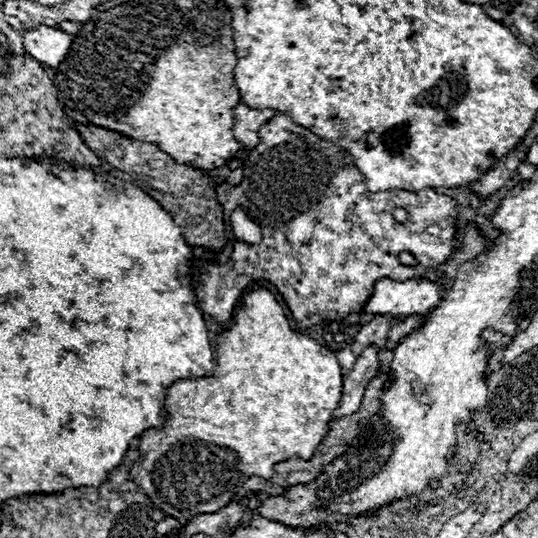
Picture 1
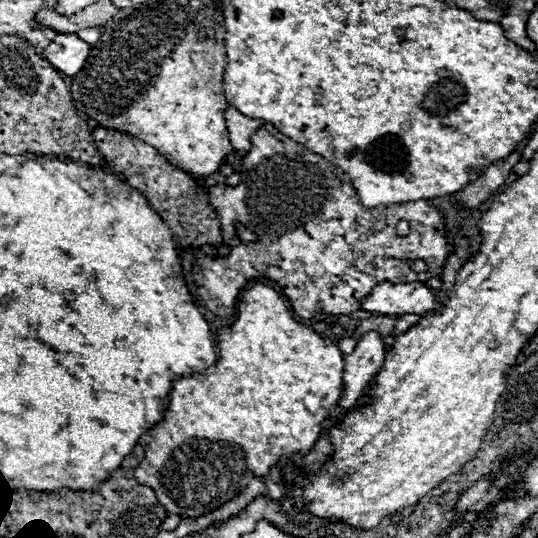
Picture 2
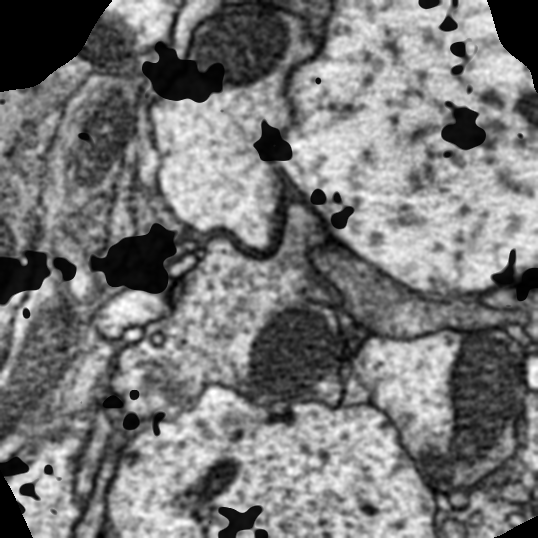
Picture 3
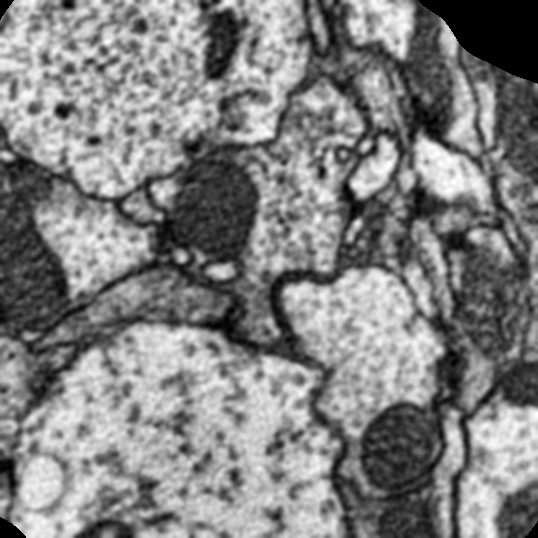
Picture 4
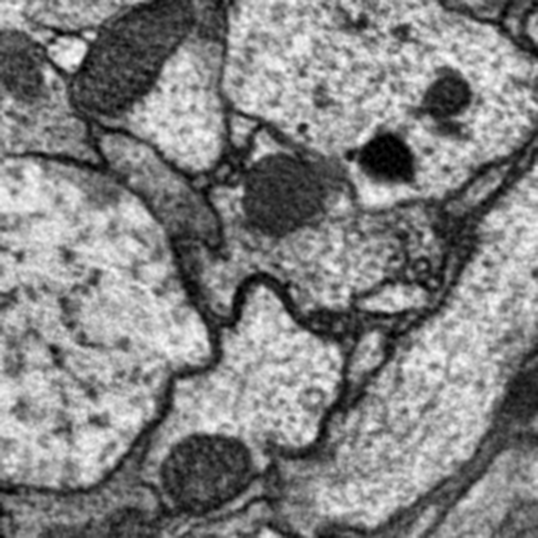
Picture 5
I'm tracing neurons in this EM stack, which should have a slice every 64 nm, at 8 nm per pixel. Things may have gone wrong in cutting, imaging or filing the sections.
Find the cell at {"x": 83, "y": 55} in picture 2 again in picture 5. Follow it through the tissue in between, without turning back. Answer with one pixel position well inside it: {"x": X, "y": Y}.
{"x": 70, "y": 53}

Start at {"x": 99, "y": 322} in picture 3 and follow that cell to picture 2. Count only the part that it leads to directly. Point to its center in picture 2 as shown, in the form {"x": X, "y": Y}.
{"x": 387, "y": 299}

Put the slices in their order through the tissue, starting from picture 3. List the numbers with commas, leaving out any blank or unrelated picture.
3, 4, 1, 2, 5

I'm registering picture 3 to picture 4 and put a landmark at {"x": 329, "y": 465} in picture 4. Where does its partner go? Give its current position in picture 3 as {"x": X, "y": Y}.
{"x": 317, "y": 65}

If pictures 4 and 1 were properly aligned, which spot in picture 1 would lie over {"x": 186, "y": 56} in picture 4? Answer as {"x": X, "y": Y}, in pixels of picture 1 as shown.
{"x": 408, "y": 71}

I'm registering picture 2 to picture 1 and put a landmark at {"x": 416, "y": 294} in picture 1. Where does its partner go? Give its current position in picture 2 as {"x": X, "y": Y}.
{"x": 417, "y": 297}

